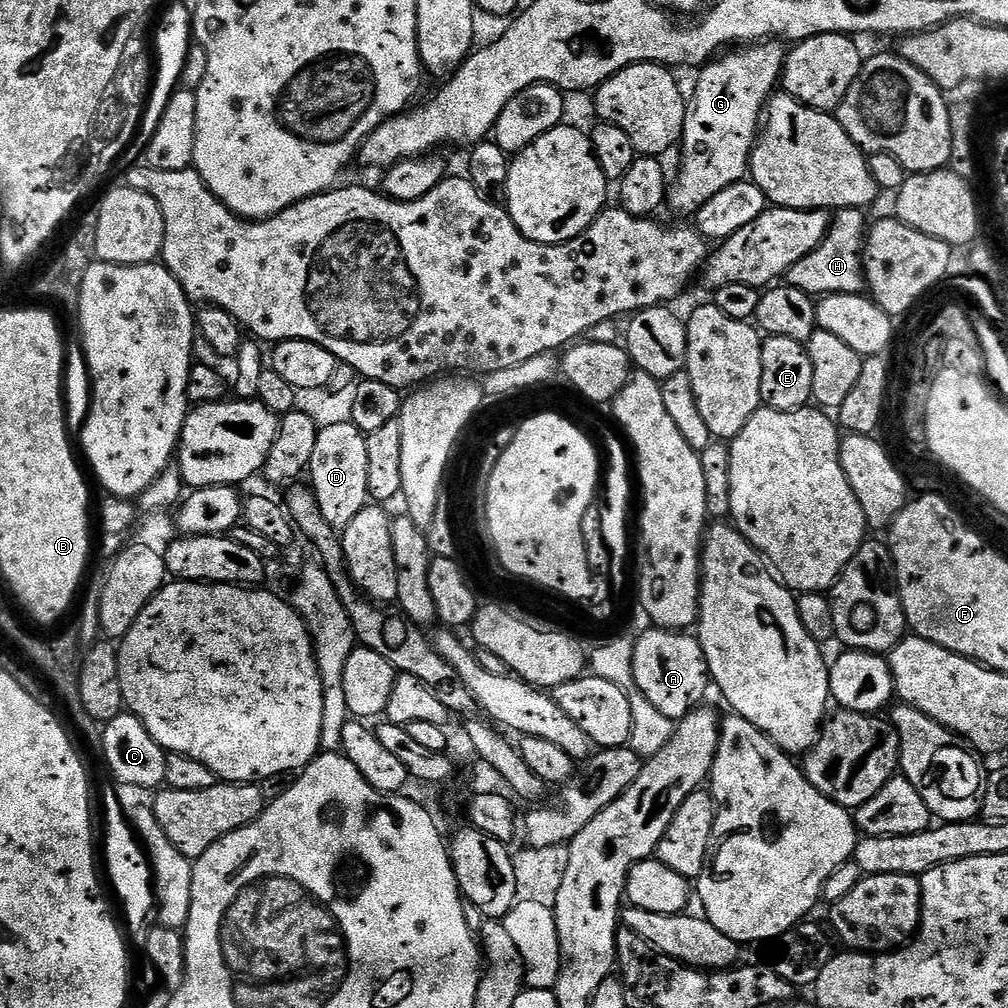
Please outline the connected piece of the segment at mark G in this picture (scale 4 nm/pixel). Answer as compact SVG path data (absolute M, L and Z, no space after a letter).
M757 42L747 46L728 50L719 58L703 65L699 69L700 77L696 80L696 89L687 101L686 122L684 123L684 161L680 164L680 173L671 185L666 197L667 207L677 212L677 217L688 218L698 211L718 190L726 190L734 182L749 175L752 163L752 149L756 146L758 133L762 128L762 117L765 115L768 102L777 91L784 71L786 48L780 42Z

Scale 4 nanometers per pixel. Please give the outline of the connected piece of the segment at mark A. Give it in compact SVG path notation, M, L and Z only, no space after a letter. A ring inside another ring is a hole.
M648 626L641 636L635 637L634 682L642 694L666 718L678 722L687 712L705 703L704 695L710 689L708 663L699 639L684 630Z

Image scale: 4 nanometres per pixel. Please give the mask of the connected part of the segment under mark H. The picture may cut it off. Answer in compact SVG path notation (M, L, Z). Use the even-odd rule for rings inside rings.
M841 208L829 223L828 233L822 243L802 262L794 262L786 277L789 288L797 288L813 298L823 298L834 294L861 295L865 291L864 246L870 220L867 220L863 208Z

